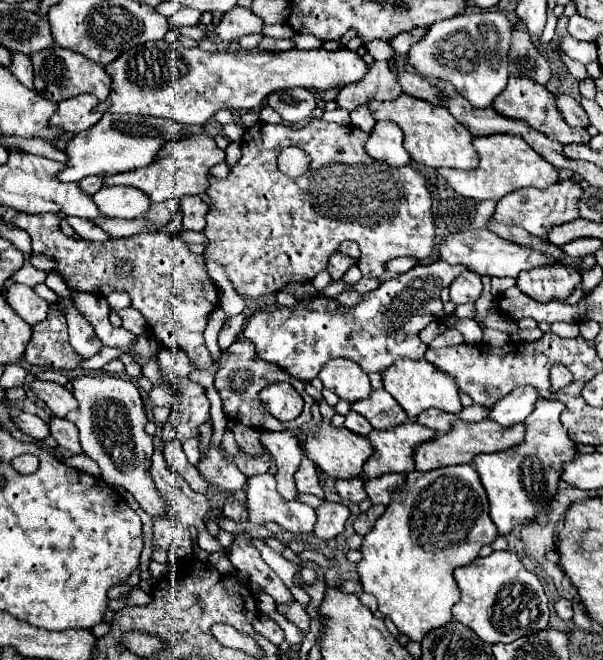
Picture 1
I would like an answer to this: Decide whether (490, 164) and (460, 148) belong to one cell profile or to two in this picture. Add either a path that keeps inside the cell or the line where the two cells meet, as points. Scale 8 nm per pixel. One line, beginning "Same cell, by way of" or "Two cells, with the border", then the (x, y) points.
Two cells, with the border (437, 169), (449, 167), (461, 170), (474, 170), (477, 168), (480, 158), (477, 149), (473, 146), (474, 137)

